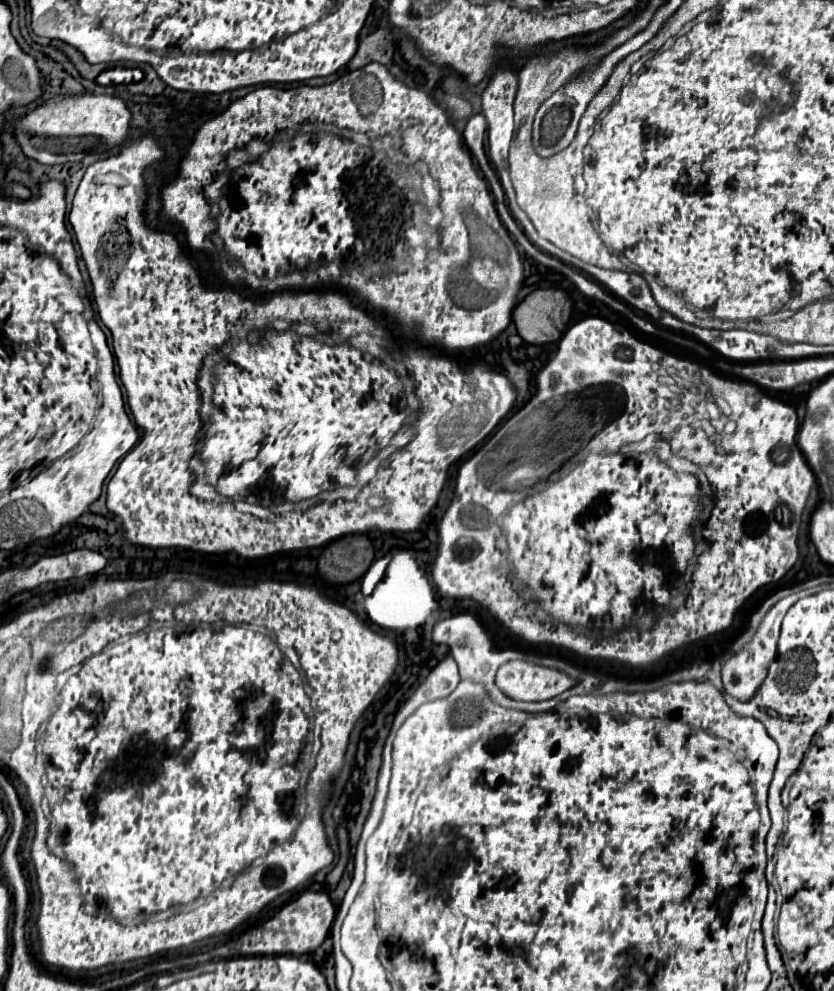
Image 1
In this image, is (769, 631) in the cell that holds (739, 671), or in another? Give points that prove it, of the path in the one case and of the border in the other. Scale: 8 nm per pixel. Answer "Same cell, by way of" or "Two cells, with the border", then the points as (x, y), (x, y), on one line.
Same cell, by way of (757, 663), (755, 643)

